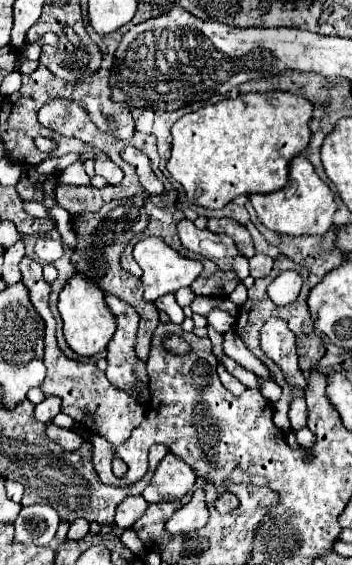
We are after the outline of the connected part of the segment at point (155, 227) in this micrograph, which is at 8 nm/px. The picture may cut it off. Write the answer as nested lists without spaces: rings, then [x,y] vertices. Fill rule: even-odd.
[[[149,158],[149,160],[152,170],[164,184],[165,194],[151,195],[145,201],[145,209],[147,209],[149,217],[151,217],[145,233],[147,235],[159,235],[159,237],[165,239],[167,245],[171,245],[183,257],[197,259],[195,253],[191,253],[191,251],[187,251],[187,249],[181,247],[181,241],[179,241],[179,235],[177,235],[177,221],[183,221],[185,219],[185,215],[175,207],[179,193],[172,188],[167,177],[160,171],[159,163],[155,163],[155,158]],[[163,205],[167,205],[167,207],[163,207]]]

